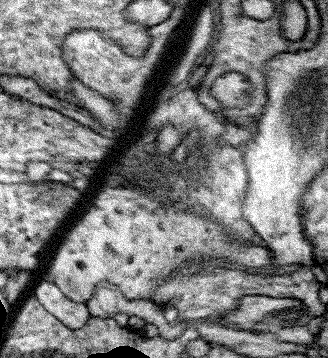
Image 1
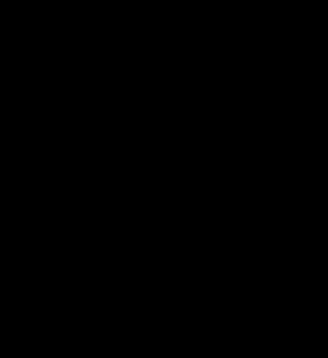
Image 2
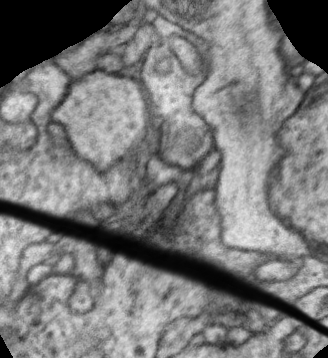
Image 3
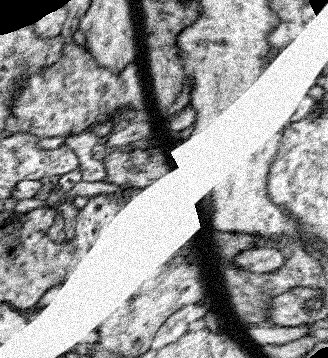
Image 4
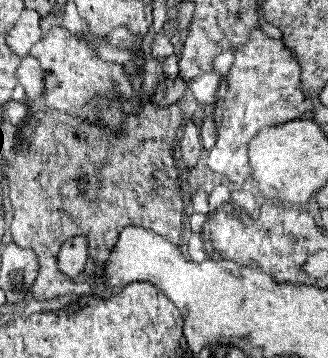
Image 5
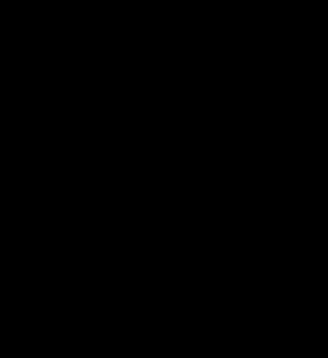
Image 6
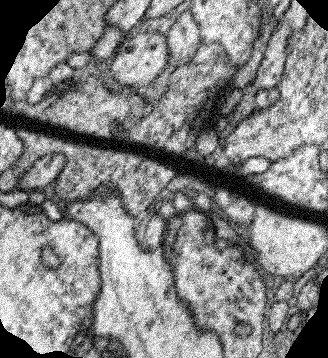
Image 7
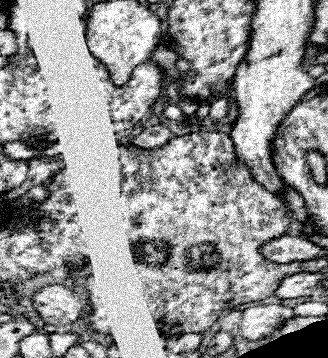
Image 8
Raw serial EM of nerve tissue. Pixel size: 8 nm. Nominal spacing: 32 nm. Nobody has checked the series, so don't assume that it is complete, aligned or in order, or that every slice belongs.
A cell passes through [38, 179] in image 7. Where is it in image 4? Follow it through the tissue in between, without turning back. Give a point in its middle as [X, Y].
[263, 260]

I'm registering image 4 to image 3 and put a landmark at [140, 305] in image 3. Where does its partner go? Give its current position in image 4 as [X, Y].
[145, 294]

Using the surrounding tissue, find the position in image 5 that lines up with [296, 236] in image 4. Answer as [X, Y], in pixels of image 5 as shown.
[88, 291]

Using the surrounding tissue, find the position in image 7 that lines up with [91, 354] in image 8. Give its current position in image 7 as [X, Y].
[80, 50]

